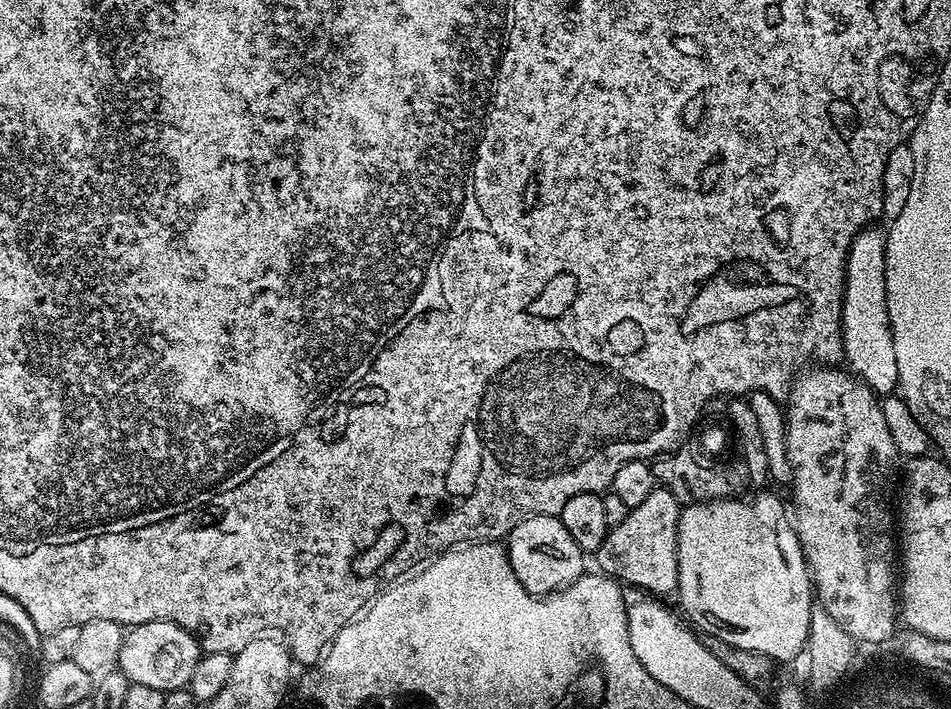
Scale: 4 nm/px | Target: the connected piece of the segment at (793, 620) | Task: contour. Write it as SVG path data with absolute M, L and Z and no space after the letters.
M757 491L753 500L707 500L681 507L676 592L678 598L686 598L686 582L700 582L688 586L700 586L698 590L704 594L710 590L706 582L712 582L712 594L722 596L724 618L744 628L741 649L757 651L779 662L792 660L805 651L814 607L814 585L789 513L788 516L784 513L784 504L774 493L764 491Z

